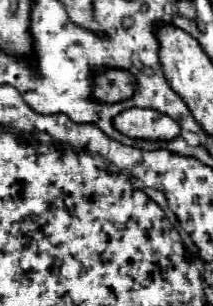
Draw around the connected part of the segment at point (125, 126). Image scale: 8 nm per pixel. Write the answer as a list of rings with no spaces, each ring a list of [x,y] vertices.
[[[129,108],[115,116],[115,128],[129,138],[143,140],[173,140],[181,134],[179,124],[153,108]]]

